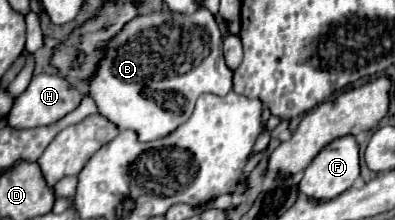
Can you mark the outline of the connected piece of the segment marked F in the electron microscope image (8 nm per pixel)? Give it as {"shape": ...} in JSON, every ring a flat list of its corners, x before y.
{"shape":[[352,135,334,139,328,147,324,147,314,159,312,163,306,167,302,181,298,183,298,191,302,195,306,195,312,201,330,201,334,197,338,197,340,193,344,193,346,189,350,189,354,185,354,181,360,175,360,159,358,159,358,147]]}

